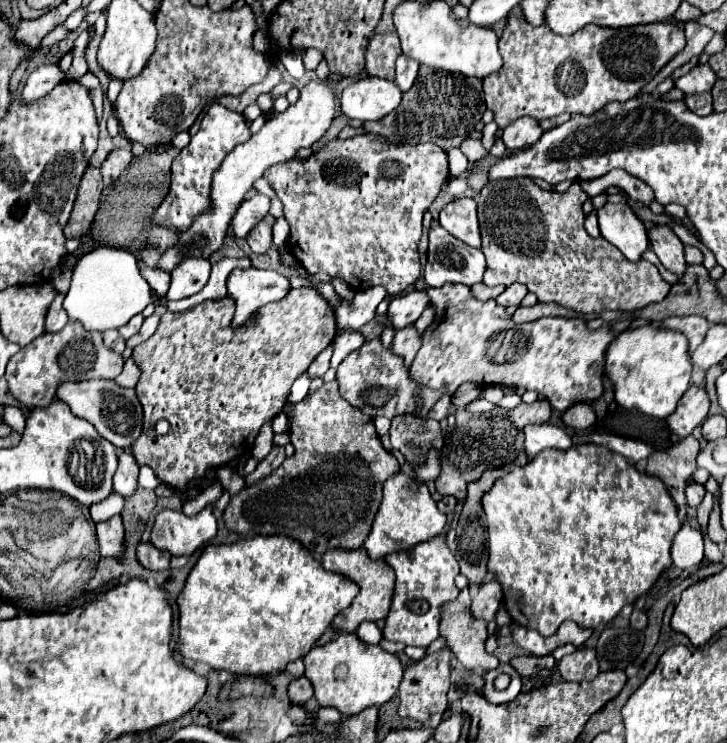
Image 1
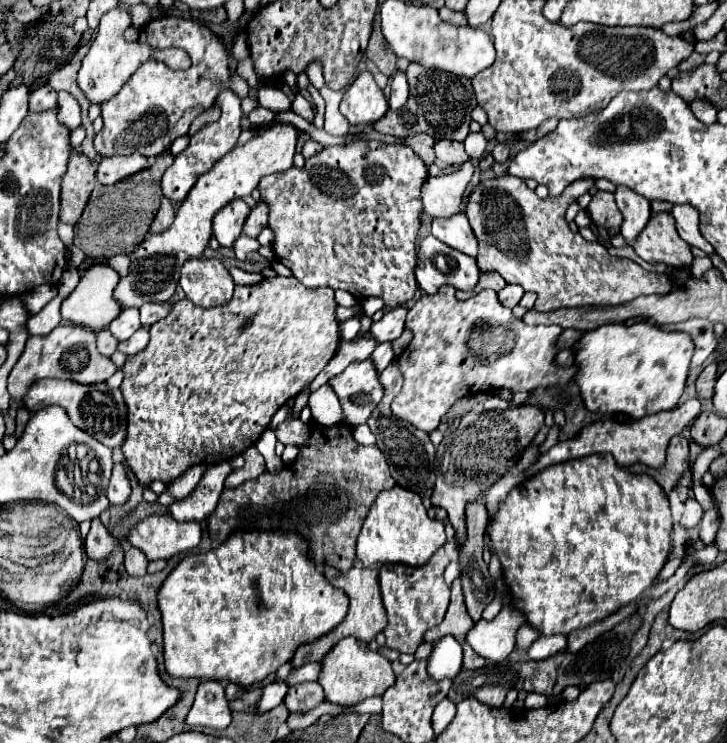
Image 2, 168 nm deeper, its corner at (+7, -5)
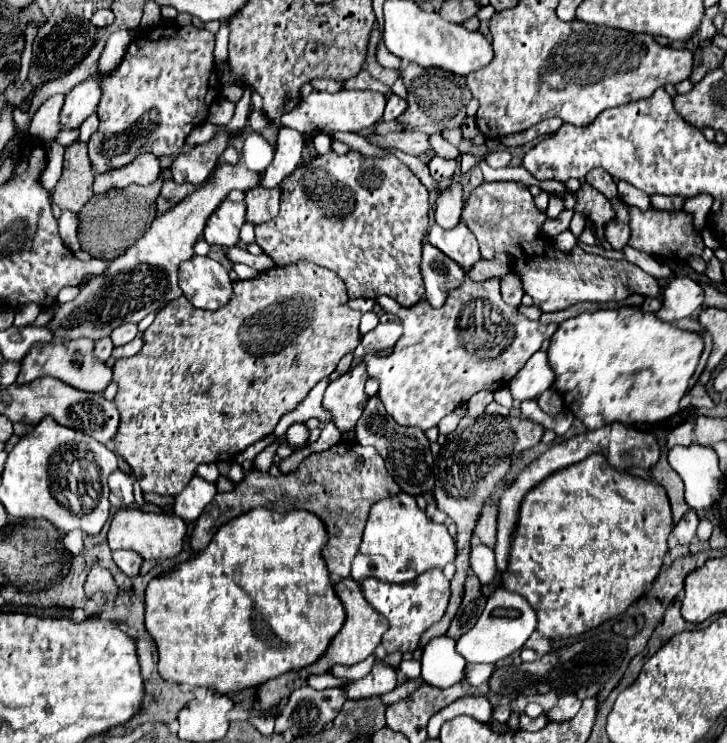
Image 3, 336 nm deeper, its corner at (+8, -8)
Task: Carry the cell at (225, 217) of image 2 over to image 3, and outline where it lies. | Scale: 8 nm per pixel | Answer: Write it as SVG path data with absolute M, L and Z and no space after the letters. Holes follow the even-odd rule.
M223 200L205 224L205 242L217 246L235 246L239 242L239 230L245 222L245 204Z

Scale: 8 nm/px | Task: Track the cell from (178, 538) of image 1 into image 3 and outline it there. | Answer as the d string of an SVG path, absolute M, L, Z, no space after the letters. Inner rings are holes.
M125 508L115 512L109 528L109 546L111 550L133 550L145 560L163 560L173 558L181 552L185 542L187 526L179 516L165 512L145 512L141 508Z

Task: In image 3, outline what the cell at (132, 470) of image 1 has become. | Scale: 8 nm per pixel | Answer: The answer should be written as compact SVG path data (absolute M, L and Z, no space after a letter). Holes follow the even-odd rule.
M115 470L109 476L109 502L115 508L129 508L133 506L133 480L129 474Z

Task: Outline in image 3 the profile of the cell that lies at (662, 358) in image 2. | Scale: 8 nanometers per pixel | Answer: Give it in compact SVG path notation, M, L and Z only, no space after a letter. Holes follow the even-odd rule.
M641 306L585 312L559 324L551 336L547 350L549 366L555 372L555 390L563 396L565 406L579 418L587 430L597 430L603 424L653 424L671 418L679 412L679 402L689 386L699 356L703 338L697 332L687 332L659 320L653 312L643 312Z

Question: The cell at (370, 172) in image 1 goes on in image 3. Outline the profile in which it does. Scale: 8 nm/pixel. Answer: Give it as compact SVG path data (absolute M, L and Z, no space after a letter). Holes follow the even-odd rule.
M329 152L329 154L317 156L309 164L301 164L291 176L287 176L281 182L281 210L279 210L279 214L273 220L269 220L267 224L259 224L255 228L255 242L259 244L259 248L277 266L287 266L287 264L297 262L297 260L307 260L307 262L313 262L317 266L323 266L323 268L335 272L345 282L349 298L377 298L381 294L387 294L395 302L399 302L401 306L407 306L409 308L415 302L419 302L423 298L423 294L425 294L425 284L423 284L423 276L421 276L419 264L421 264L423 236L427 234L427 226L429 226L427 222L429 222L429 190L421 184L421 180L401 160L397 160L395 156L371 160L371 158L361 156L359 152L349 152L349 154L343 154L343 156L341 154L335 154L335 152Z

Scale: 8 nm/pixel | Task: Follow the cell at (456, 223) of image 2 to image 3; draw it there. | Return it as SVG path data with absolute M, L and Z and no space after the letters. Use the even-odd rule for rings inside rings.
M459 222L451 230L443 230L443 228L439 228L435 224L429 230L427 240L435 248L439 248L445 256L449 256L451 260L455 260L461 268L465 268L465 272L469 272L471 266L481 258L475 234L463 222Z

